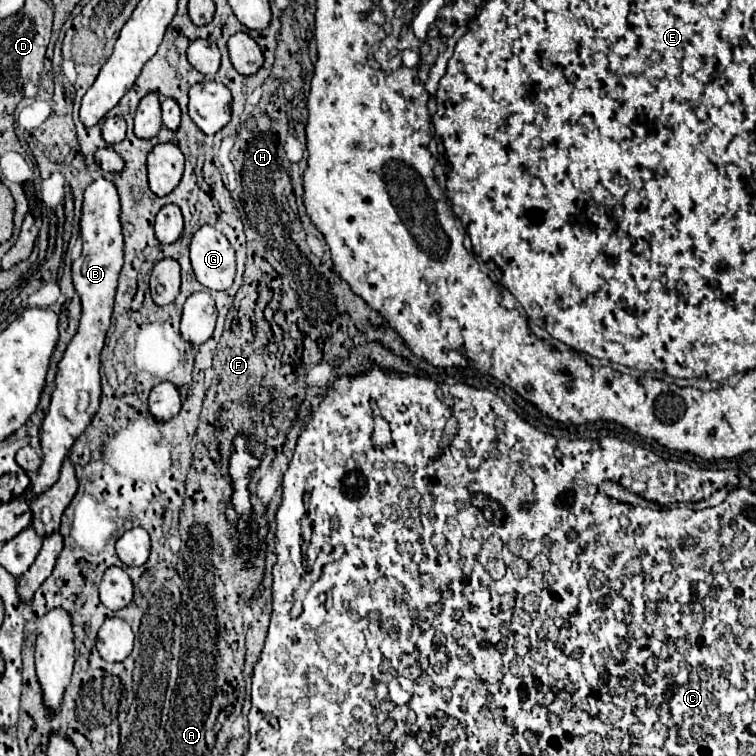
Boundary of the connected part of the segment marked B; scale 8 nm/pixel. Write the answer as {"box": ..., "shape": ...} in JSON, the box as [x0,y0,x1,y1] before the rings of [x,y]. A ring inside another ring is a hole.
{"box":[34,178,122,496],"shape":[[[96,178],[84,192],[84,206],[80,218],[80,238],[82,254],[72,264],[74,288],[82,302],[82,316],[74,338],[70,340],[62,360],[58,362],[58,372],[54,380],[54,392],[50,408],[42,424],[42,466],[34,478],[34,496],[48,490],[60,474],[60,466],[68,456],[74,440],[86,430],[92,416],[100,406],[100,352],[104,346],[104,336],[110,326],[114,294],[118,286],[118,274],[122,270],[122,226],[120,226],[120,198],[116,186],[106,178]],[[88,392],[90,404],[84,412],[76,410],[78,394]]]}

